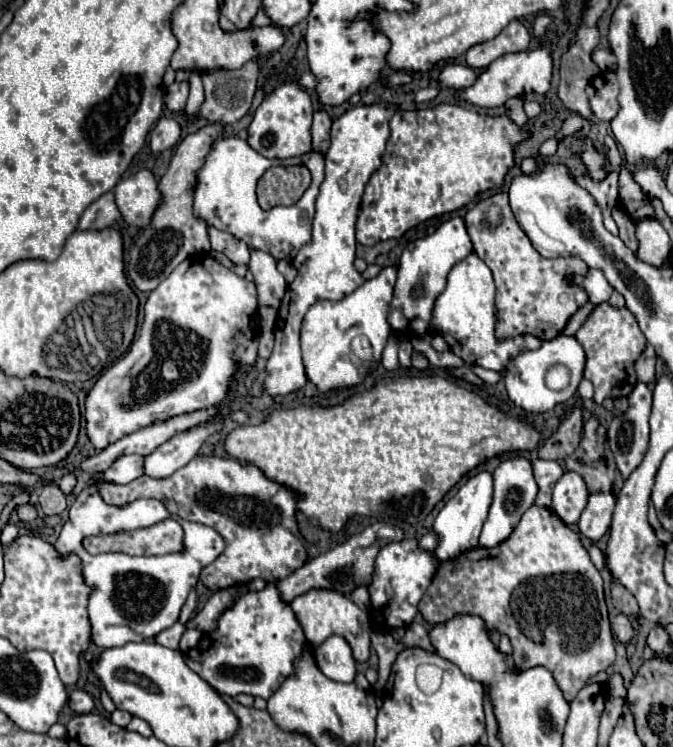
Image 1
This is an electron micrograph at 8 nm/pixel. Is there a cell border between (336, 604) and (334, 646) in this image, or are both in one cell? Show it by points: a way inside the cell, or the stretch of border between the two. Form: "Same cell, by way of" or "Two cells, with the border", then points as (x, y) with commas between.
Two cells, with the border (313, 649), (319, 647), (331, 635), (340, 635), (349, 642), (356, 662)

